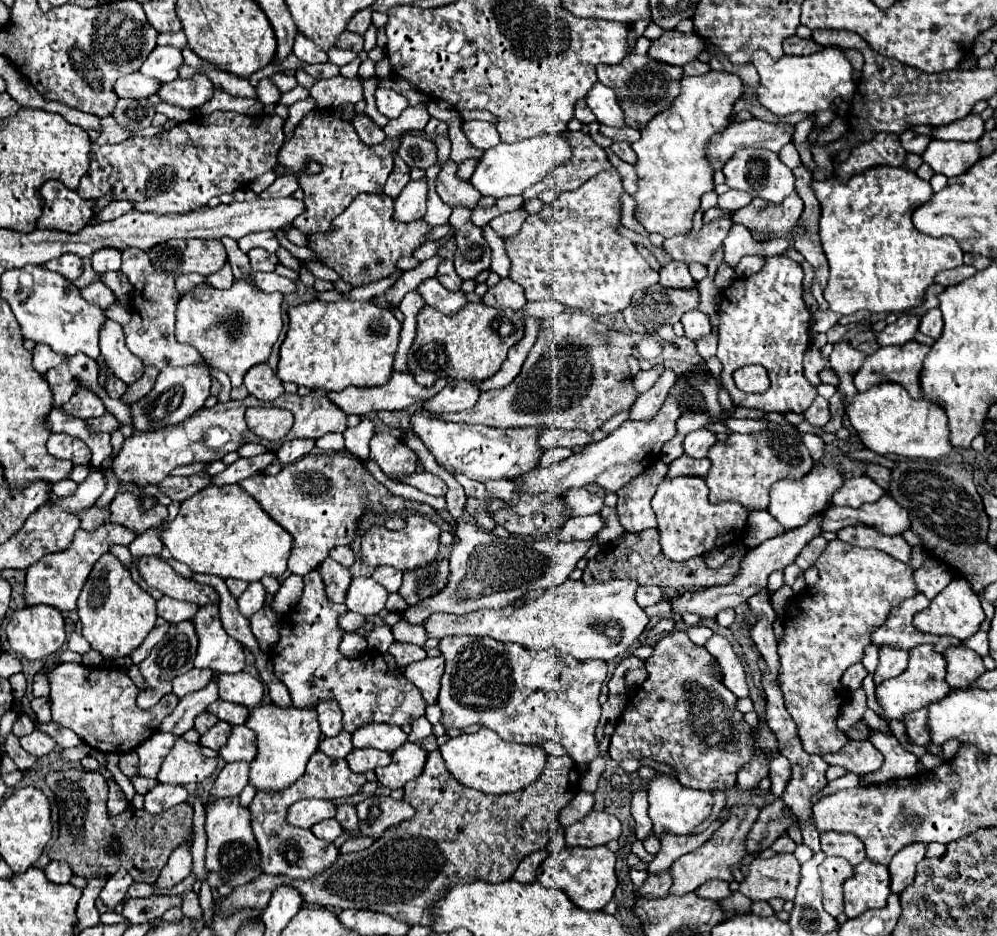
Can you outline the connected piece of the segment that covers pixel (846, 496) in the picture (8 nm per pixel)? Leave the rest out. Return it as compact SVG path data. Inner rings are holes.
M852 477L848 479L842 489L838 489L832 497L832 505L848 505L848 507L860 507L864 503L876 503L880 497L886 495L886 489L882 489L874 479Z

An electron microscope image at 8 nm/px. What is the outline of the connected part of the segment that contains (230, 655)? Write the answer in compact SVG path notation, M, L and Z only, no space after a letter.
M218 601L200 607L198 615L194 617L194 625L200 641L194 667L208 667L216 673L238 673L244 669L242 645L224 631Z

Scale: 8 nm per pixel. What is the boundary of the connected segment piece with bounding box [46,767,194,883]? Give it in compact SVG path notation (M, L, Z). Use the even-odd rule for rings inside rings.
M62 769L46 775L46 785L56 795L60 815L60 835L50 849L50 859L66 861L74 875L84 879L110 877L118 869L128 869L134 881L154 883L160 869L166 865L172 849L186 839L192 825L192 805L180 803L162 815L148 815L144 809L128 809L122 815L108 815L108 785L98 771L86 769ZM148 833L148 835L146 835Z

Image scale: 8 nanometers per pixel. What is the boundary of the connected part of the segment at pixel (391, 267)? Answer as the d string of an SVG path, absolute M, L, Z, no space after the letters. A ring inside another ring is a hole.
M362 193L350 207L332 221L332 229L322 235L308 235L308 249L328 267L332 267L342 281L352 287L364 287L374 281L396 275L398 259L412 257L412 253L426 243L426 235L432 227L418 219L414 223L402 223L394 219L394 199L388 195Z

